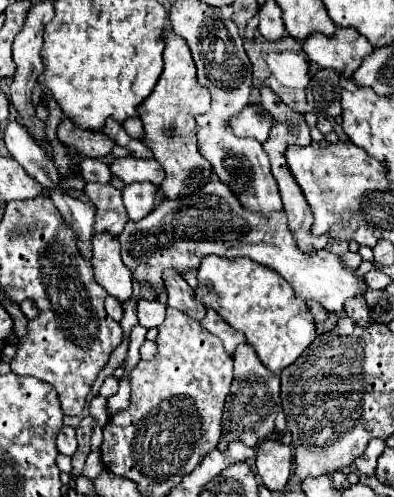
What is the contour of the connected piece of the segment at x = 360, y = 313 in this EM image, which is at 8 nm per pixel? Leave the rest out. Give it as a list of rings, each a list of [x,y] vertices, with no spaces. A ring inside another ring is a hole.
[[[354,296],[354,300],[346,300],[346,310],[344,310],[356,324],[360,326],[370,326],[368,322],[368,308],[364,302],[364,296]]]

